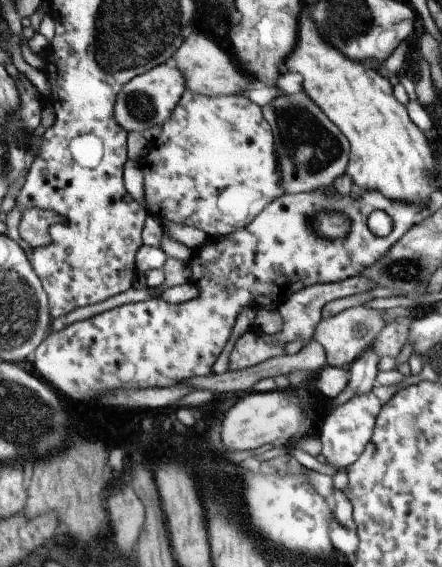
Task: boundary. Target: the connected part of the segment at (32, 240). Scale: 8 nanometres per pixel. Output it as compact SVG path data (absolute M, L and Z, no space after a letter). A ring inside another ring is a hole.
M24 209L18 224L19 236L32 247L43 247L48 245L50 239L48 228L56 221L61 220L53 211L42 211L41 209Z

